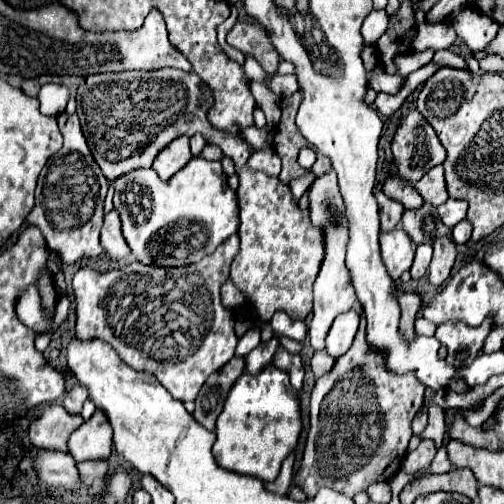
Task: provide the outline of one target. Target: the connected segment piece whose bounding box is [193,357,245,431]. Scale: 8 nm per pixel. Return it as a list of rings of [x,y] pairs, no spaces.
[[[233,357],[217,375],[211,375],[205,385],[201,387],[201,395],[195,399],[195,411],[193,419],[201,423],[205,429],[215,431],[217,415],[221,413],[225,395],[231,389],[231,383],[237,381],[237,377],[245,371],[245,361],[241,357]]]

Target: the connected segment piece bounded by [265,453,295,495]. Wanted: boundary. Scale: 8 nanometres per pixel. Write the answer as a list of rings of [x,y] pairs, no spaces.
[[[291,453],[283,463],[281,463],[281,471],[279,477],[273,483],[267,483],[265,489],[271,493],[279,493],[279,495],[287,495],[291,479],[293,479],[293,461],[295,461],[295,453]]]

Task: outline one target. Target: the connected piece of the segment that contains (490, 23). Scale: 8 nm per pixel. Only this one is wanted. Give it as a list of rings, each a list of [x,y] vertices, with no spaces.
[[[465,7],[453,19],[453,29],[467,43],[471,51],[479,53],[479,51],[487,51],[487,47],[491,45],[491,41],[499,31],[499,25],[481,11],[475,11],[473,7]]]

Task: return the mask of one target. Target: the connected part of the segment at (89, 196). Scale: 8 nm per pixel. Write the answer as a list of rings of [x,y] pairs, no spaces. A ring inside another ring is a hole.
[[[61,113],[57,115],[57,123],[65,143],[39,175],[35,207],[27,215],[27,223],[39,227],[49,251],[59,253],[63,263],[69,265],[83,257],[105,257],[105,249],[99,243],[99,229],[103,225],[103,201],[109,181],[101,175],[101,169],[87,147],[77,114]]]

